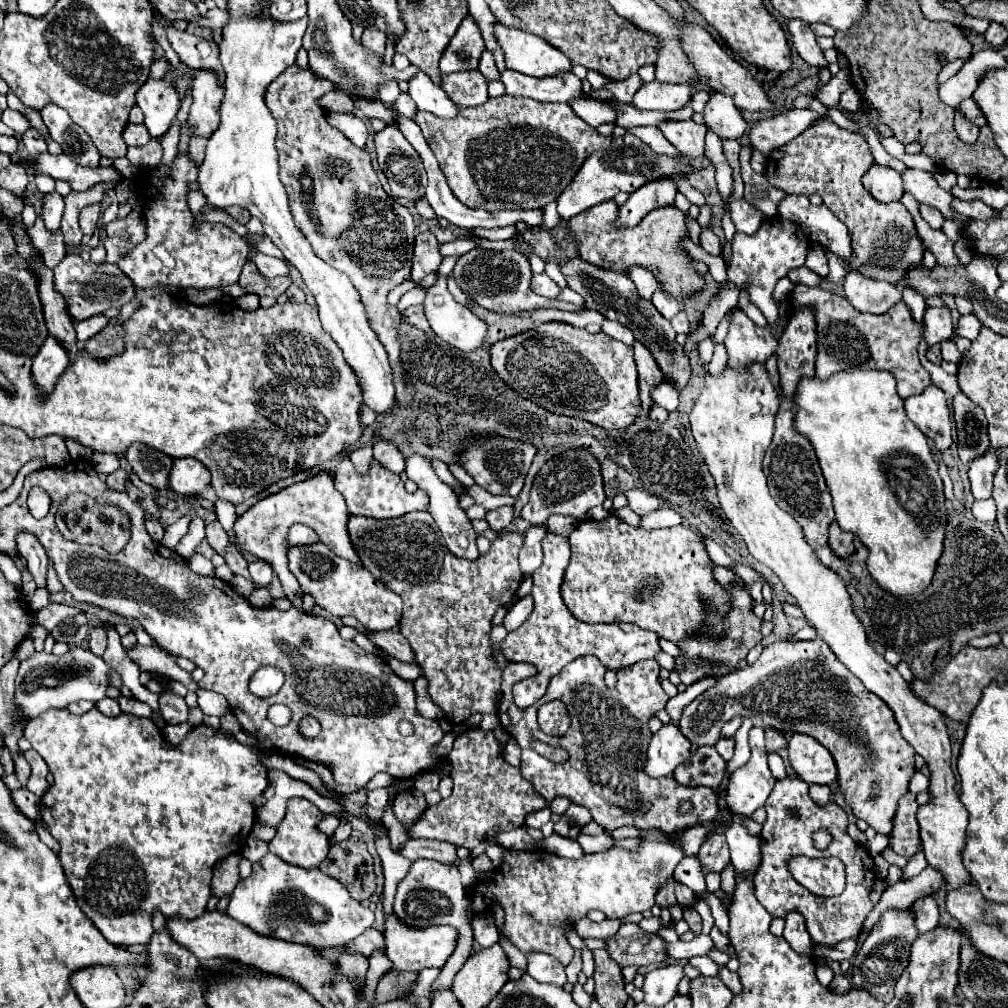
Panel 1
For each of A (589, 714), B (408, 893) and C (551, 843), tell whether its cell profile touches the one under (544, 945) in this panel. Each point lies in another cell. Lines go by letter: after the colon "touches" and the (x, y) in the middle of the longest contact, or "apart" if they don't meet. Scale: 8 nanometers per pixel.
A: touches (657, 830)
B: touches (467, 907)
C: touches (561, 855)

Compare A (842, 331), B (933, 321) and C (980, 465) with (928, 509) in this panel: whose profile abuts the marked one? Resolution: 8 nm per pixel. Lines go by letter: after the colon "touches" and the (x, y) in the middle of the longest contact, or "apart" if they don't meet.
A: touches (867, 370)
B: apart
C: apart

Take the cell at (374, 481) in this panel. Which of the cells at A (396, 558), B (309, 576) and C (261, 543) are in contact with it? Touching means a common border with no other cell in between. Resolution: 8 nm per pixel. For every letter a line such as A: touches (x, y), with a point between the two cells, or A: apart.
A: touches (387, 518)
B: apart
C: touches (341, 494)

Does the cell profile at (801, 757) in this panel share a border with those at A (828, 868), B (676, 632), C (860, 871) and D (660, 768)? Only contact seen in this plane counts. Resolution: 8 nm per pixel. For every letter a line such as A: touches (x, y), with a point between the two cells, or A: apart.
A: apart
B: apart
C: touches (802, 780)
D: apart

